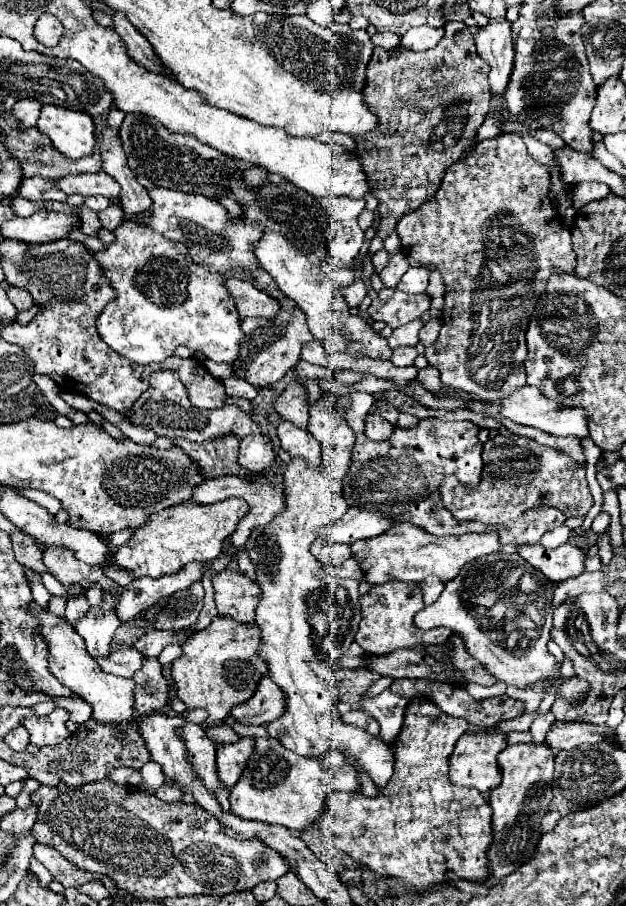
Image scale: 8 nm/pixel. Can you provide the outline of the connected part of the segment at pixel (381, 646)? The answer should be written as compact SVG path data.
M398 580L372 586L364 596L362 604L362 622L356 634L356 642L374 656L390 654L398 648L426 648L426 646L443 644L450 638L452 631L439 627L426 632L414 628L414 616L424 608L420 584L402 584Z

